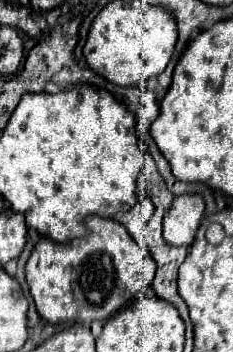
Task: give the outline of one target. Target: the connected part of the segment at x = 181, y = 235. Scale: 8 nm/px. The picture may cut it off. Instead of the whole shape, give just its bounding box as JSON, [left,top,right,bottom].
[163,195,205,247]

